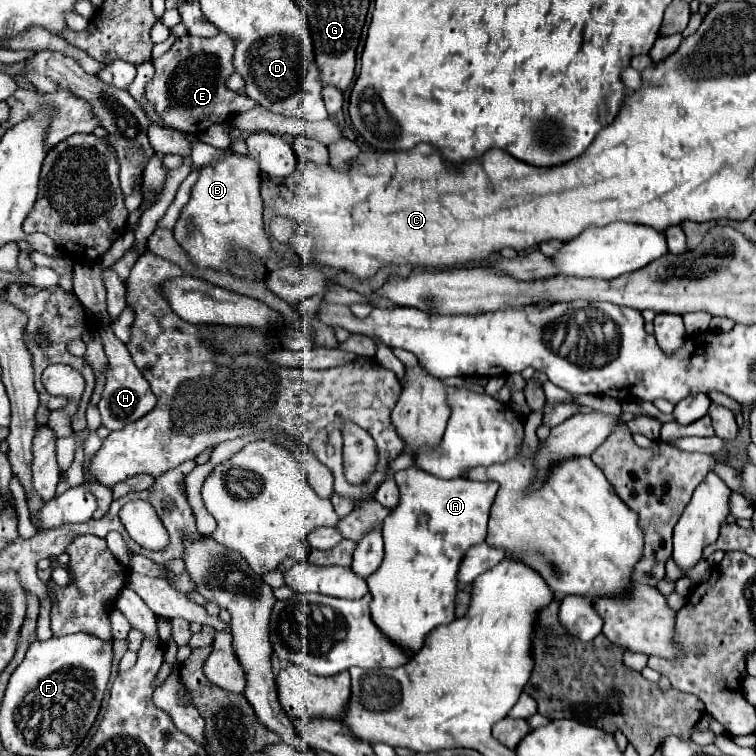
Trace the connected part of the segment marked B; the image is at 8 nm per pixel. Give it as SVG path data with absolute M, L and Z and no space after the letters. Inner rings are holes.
M230 152L216 160L216 164L206 164L198 170L198 180L192 186L190 202L184 206L180 220L174 226L174 238L176 242L188 252L190 260L198 268L212 268L212 270L228 270L228 260L232 258L232 248L246 248L250 256L256 262L264 262L266 254L270 252L270 242L264 232L262 222L262 198L260 198L260 182L262 172L260 164L250 156L240 156L236 152Z

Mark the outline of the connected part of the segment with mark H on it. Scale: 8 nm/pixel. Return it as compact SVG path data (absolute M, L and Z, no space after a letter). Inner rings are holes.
M110 326L102 330L102 342L110 360L110 368L106 370L106 386L102 390L102 398L98 402L100 408L100 416L102 416L102 426L106 426L108 430L122 430L124 426L136 422L138 418L142 418L144 414L148 414L154 404L156 404L156 396L152 394L146 378L142 376L142 372L136 368L136 364L132 362L132 356L128 354L128 348L112 334Z

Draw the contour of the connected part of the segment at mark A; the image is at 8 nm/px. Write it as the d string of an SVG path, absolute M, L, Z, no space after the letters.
M416 465L398 470L394 480L400 492L400 504L384 520L384 564L366 580L372 594L370 616L388 640L416 654L432 628L454 620L458 566L466 550L486 538L498 482L468 478L442 480Z

